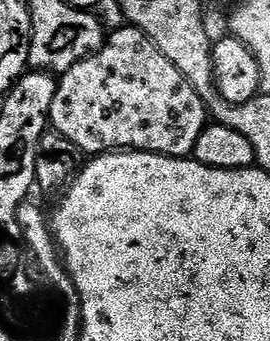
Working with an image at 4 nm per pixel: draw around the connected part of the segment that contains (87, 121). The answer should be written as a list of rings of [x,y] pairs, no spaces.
[[[125,26],[120,28],[119,31],[112,32],[111,35],[109,32],[104,46],[96,54],[89,55],[87,59],[82,59],[76,65],[72,65],[72,69],[65,71],[58,79],[56,97],[52,101],[52,109],[50,110],[50,127],[59,135],[68,137],[68,141],[72,141],[72,145],[79,147],[83,156],[86,157],[97,157],[115,151],[150,151],[153,155],[193,156],[197,139],[208,126],[206,104],[202,102],[202,98],[196,93],[196,89],[192,89],[192,85],[188,85],[184,73],[180,73],[180,69],[176,69],[176,65],[172,65],[172,61],[168,61],[168,57],[164,57],[164,53],[160,53],[157,45],[139,27]]]

